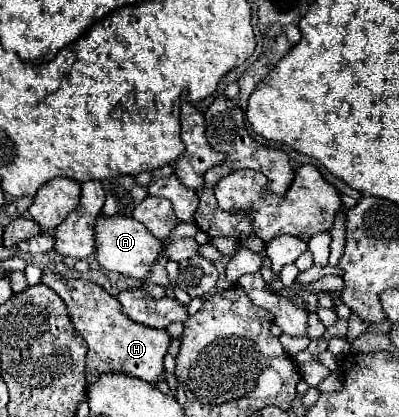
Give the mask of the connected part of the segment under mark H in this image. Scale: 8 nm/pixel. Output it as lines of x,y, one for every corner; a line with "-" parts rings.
43,270
41,282
63,298
71,314
71,320
75,324
75,330
85,338
89,346
89,352
87,352
89,384
97,380
97,376
109,370
133,374
135,378
157,384
157,378
163,374
163,356
167,354
171,344
171,336
167,334
167,330
151,330
149,326
141,326
129,320
123,314
121,304
109,292
105,292
101,286
89,280
67,280
53,272

